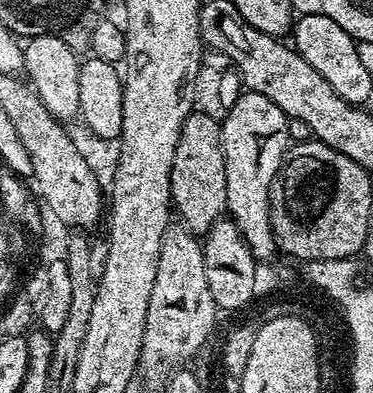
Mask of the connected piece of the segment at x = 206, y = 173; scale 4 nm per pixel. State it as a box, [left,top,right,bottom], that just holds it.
[171,112,227,236]

